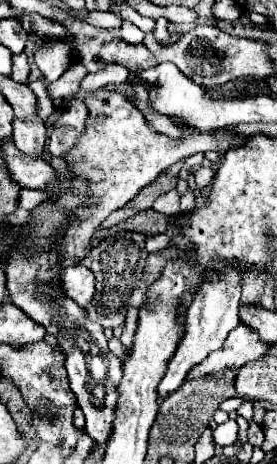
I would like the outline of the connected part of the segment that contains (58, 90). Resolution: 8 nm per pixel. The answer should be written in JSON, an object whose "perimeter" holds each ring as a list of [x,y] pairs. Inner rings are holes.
{"perimeter":[[[75,63],[75,67],[71,67],[67,73],[63,73],[55,83],[49,83],[49,95],[53,99],[73,97],[81,89],[81,81],[85,77],[87,77],[87,69],[83,67],[83,63]]]}

